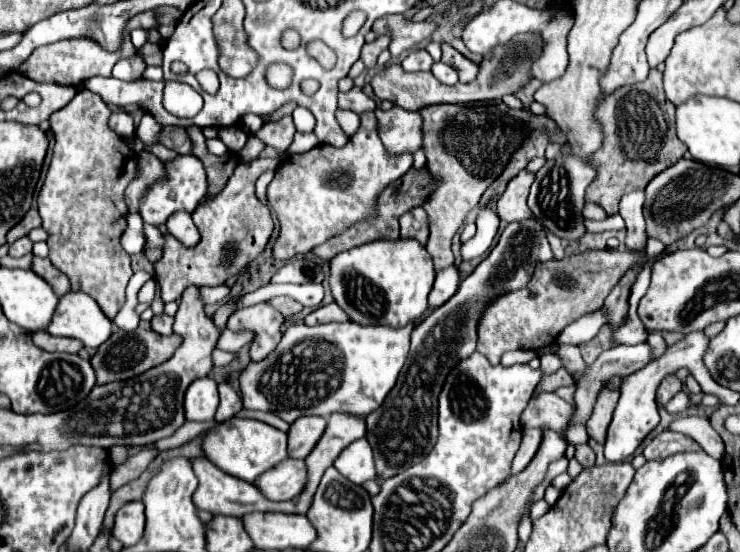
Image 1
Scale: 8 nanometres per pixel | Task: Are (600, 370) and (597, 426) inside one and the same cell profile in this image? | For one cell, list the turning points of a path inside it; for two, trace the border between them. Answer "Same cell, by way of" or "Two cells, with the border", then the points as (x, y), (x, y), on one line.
Two cells, with the border (589, 438), (586, 424), (588, 423), (588, 420), (592, 417), (592, 412), (595, 408), (600, 392), (606, 387)

